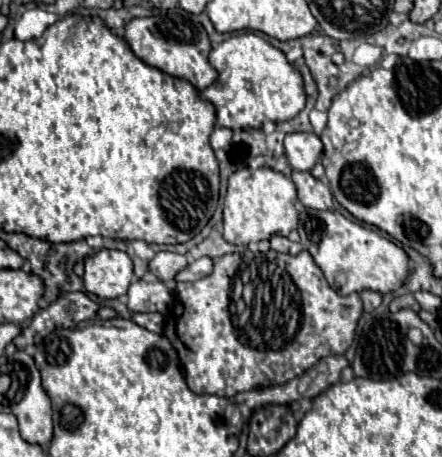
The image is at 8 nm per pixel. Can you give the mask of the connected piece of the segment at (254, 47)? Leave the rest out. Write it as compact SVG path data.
M239 31L234 37L216 45L208 59L218 71L218 81L202 91L202 99L214 103L218 125L230 129L260 127L266 119L288 121L304 109L306 93L302 75L292 63L288 63L280 49L262 37Z

